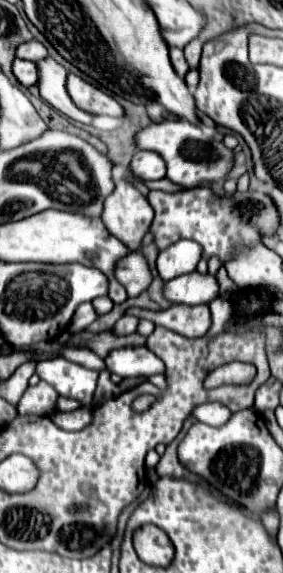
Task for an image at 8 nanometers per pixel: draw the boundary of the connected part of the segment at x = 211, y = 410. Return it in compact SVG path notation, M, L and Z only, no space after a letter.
M208 402L208 404L196 406L192 410L192 416L196 420L200 420L200 422L210 424L210 426L220 426L220 424L224 424L232 416L232 412L224 404L220 404L220 402Z

